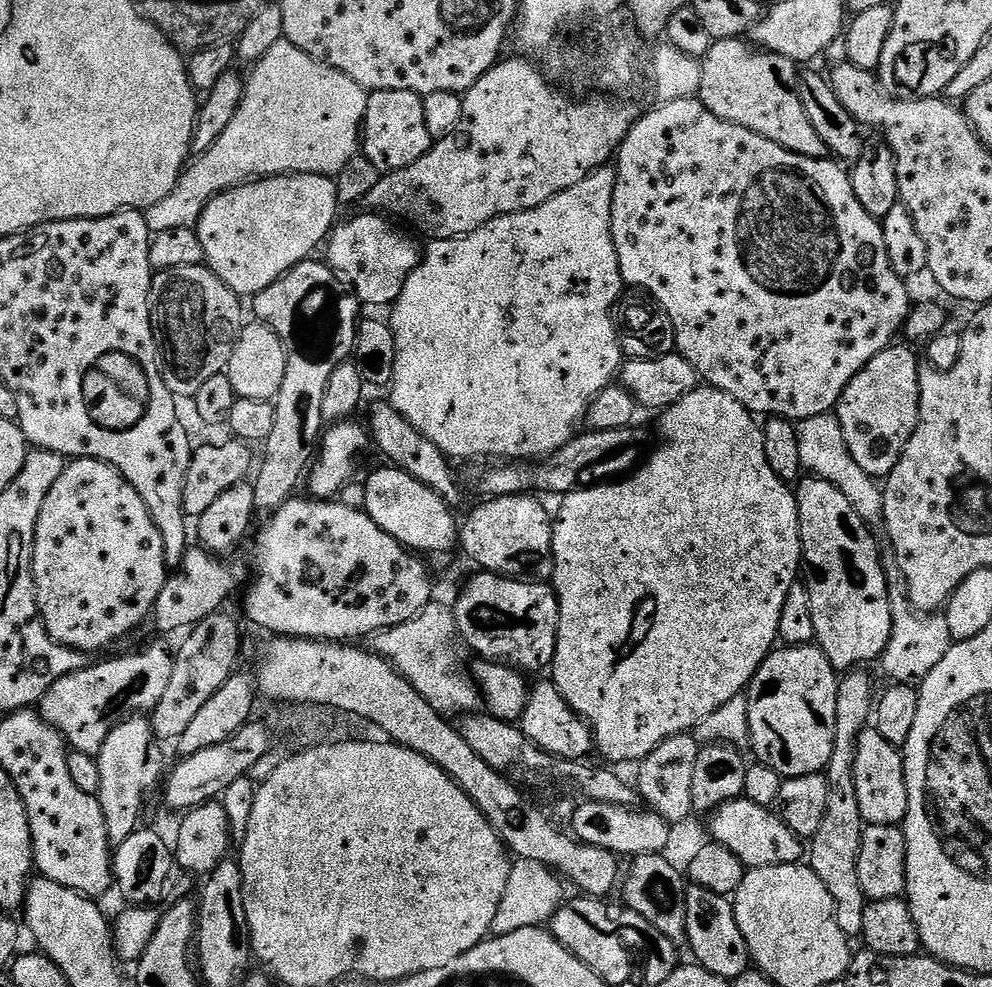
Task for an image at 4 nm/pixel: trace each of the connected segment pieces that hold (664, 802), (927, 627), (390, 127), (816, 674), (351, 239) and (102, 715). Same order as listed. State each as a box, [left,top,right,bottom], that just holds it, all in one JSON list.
[[634,734,701,826],[878,550,954,686],[362,90,433,174],[746,646,840,778],[326,210,421,305],[38,648,174,755]]

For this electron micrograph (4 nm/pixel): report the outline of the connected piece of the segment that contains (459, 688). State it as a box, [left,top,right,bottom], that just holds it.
[375,602,481,714]

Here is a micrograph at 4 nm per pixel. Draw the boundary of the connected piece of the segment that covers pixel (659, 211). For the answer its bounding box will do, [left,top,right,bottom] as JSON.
[612,98,910,422]

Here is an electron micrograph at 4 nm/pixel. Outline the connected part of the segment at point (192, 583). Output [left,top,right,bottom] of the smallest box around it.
[150,546,236,632]

